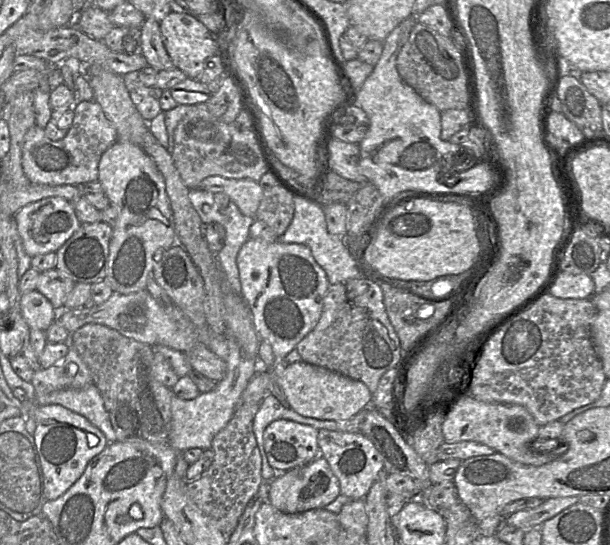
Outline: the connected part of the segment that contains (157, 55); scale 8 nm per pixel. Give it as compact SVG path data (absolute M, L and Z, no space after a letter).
M145 18L141 26L142 54L149 66L155 69L171 70L176 67L163 43L159 23L153 18Z

